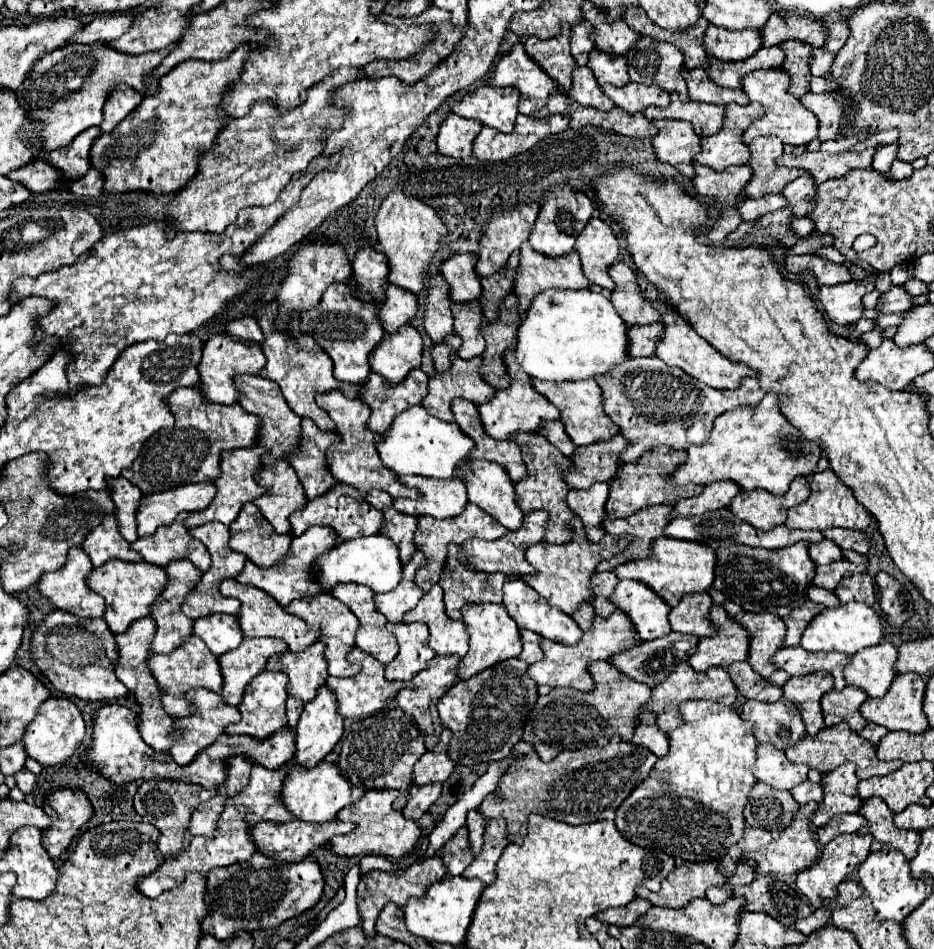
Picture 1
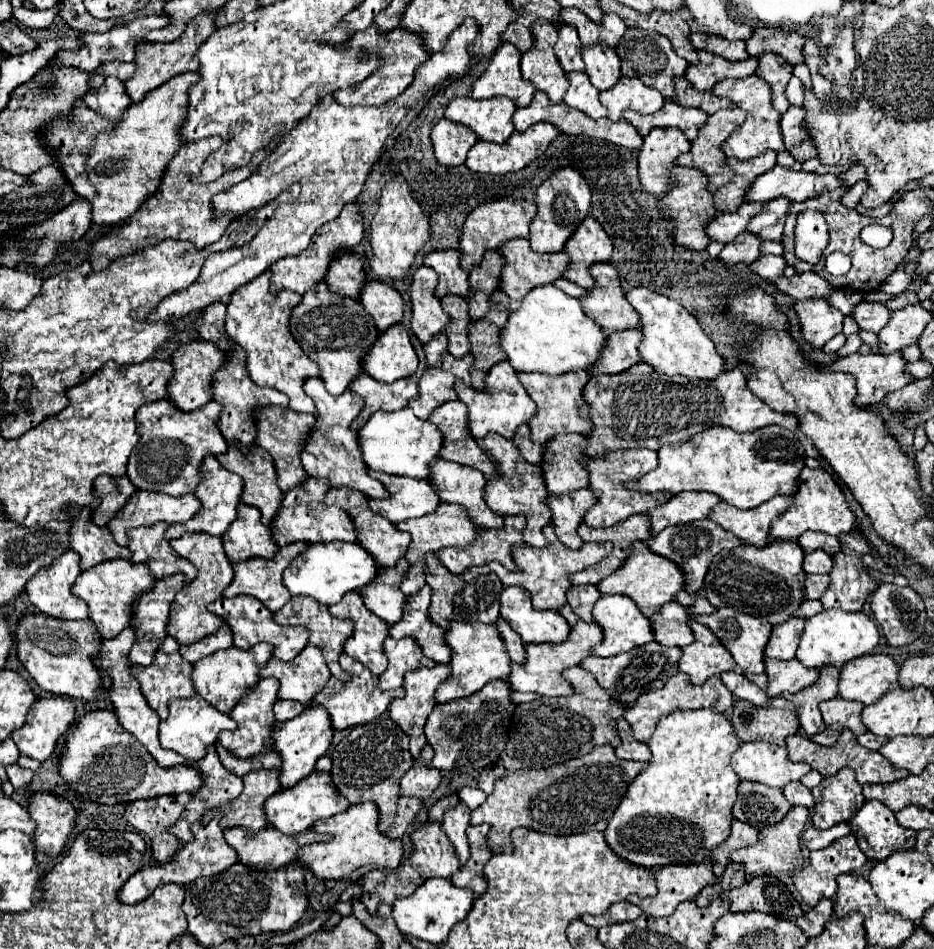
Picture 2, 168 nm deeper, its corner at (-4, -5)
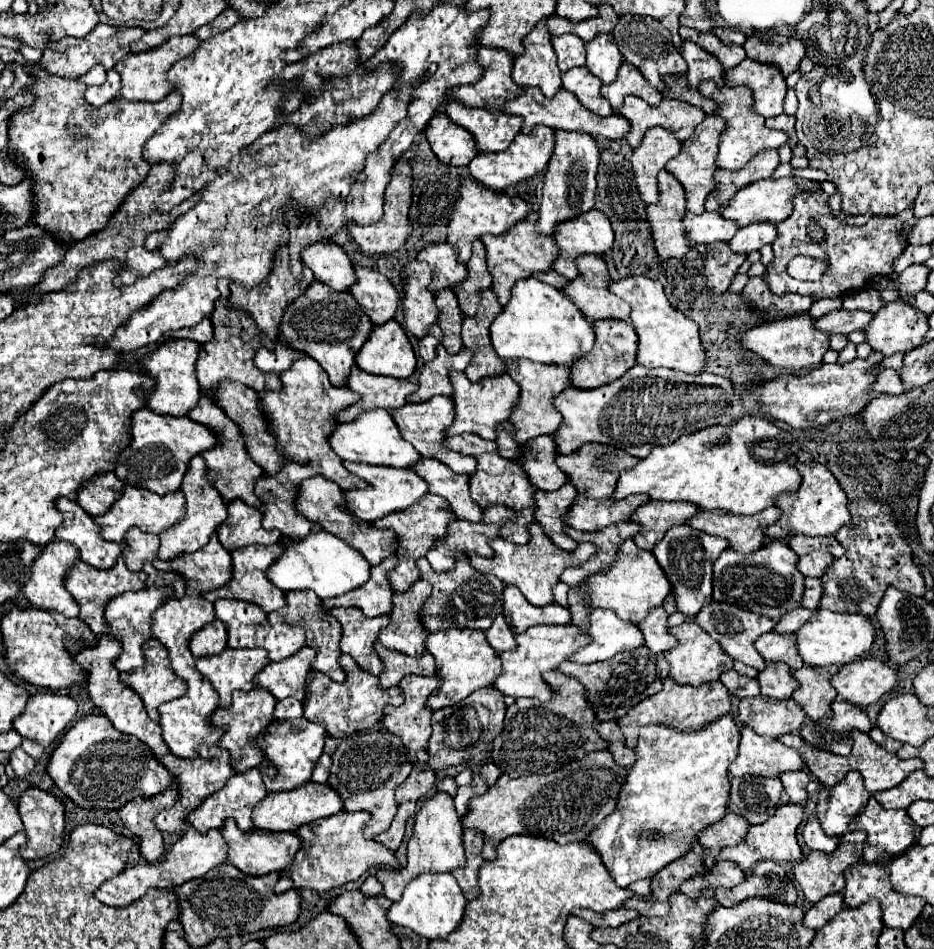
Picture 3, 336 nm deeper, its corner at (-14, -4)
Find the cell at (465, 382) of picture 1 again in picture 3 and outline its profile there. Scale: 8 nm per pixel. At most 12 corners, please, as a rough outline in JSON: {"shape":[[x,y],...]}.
{"shape":[[437,349],[421,369],[419,391],[409,403],[453,395],[449,373],[471,363],[471,351]]}

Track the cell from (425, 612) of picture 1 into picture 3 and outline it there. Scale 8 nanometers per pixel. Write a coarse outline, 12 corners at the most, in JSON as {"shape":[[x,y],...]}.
{"shape":[[431,583],[395,593],[391,623],[379,633],[389,649],[417,657],[429,631],[417,617]]}

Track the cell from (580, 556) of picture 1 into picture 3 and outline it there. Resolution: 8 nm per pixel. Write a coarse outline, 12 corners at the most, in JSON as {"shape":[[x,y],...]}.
{"shape":[[529,525],[527,545],[491,539],[495,557],[469,555],[477,571],[517,585],[531,605],[553,601],[573,553]]}

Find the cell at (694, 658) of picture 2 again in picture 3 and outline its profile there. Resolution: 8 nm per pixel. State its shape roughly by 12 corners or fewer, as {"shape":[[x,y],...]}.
{"shape":[[695,621],[673,627],[669,675],[697,687],[733,669],[733,659]]}

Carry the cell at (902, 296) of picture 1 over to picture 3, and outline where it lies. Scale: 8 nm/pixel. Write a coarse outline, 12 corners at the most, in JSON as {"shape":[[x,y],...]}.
{"shape":[[839,311],[823,315],[817,329],[847,333],[865,329],[871,311]]}

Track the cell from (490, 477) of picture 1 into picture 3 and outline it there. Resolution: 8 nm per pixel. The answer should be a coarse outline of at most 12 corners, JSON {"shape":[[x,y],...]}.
{"shape":[[435,459],[415,469],[429,491],[447,499],[457,519],[481,521],[469,477]]}

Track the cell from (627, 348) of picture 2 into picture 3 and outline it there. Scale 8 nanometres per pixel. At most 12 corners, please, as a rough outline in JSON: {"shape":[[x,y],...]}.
{"shape":[[597,321],[593,349],[571,367],[571,383],[595,389],[637,363],[637,333]]}

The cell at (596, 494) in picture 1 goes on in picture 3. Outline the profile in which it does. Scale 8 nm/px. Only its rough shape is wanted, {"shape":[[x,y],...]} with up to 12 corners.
{"shape":[[571,483],[557,491],[537,491],[537,521],[553,543],[573,551],[563,517],[575,503]]}

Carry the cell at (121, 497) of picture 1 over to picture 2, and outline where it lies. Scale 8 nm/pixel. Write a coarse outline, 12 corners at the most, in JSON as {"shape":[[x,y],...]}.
{"shape":[[99,476],[93,494],[101,498],[93,522],[107,522],[135,492],[129,478]]}

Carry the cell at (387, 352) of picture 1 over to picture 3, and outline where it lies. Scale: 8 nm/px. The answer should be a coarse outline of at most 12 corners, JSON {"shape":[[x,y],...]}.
{"shape":[[395,319],[373,329],[355,361],[407,379],[415,351]]}

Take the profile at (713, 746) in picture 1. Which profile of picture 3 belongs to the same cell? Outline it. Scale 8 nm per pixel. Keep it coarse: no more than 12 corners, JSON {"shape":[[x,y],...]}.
{"shape":[[739,727],[639,731],[587,839],[619,887],[723,819]]}

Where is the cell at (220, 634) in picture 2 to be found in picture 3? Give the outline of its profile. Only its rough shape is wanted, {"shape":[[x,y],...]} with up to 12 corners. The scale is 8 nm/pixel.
{"shape":[[213,621],[191,637],[193,657],[213,657],[227,647],[227,627]]}

